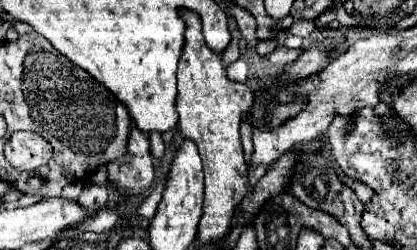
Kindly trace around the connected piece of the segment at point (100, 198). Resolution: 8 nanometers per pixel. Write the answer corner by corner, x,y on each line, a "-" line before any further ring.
87,185
87,187
83,187
83,191
81,191
81,195
79,195
77,201
85,209
97,211
97,209
101,209
107,203
107,197
109,197
107,185

